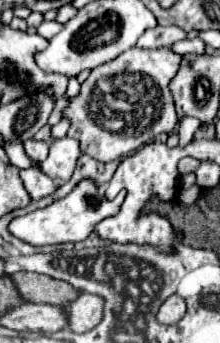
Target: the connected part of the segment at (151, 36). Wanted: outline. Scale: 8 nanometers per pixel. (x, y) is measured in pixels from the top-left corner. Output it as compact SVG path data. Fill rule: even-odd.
M156 26L144 32L138 40L138 46L142 48L162 48L162 46L172 46L178 40L184 40L186 32L178 26Z

